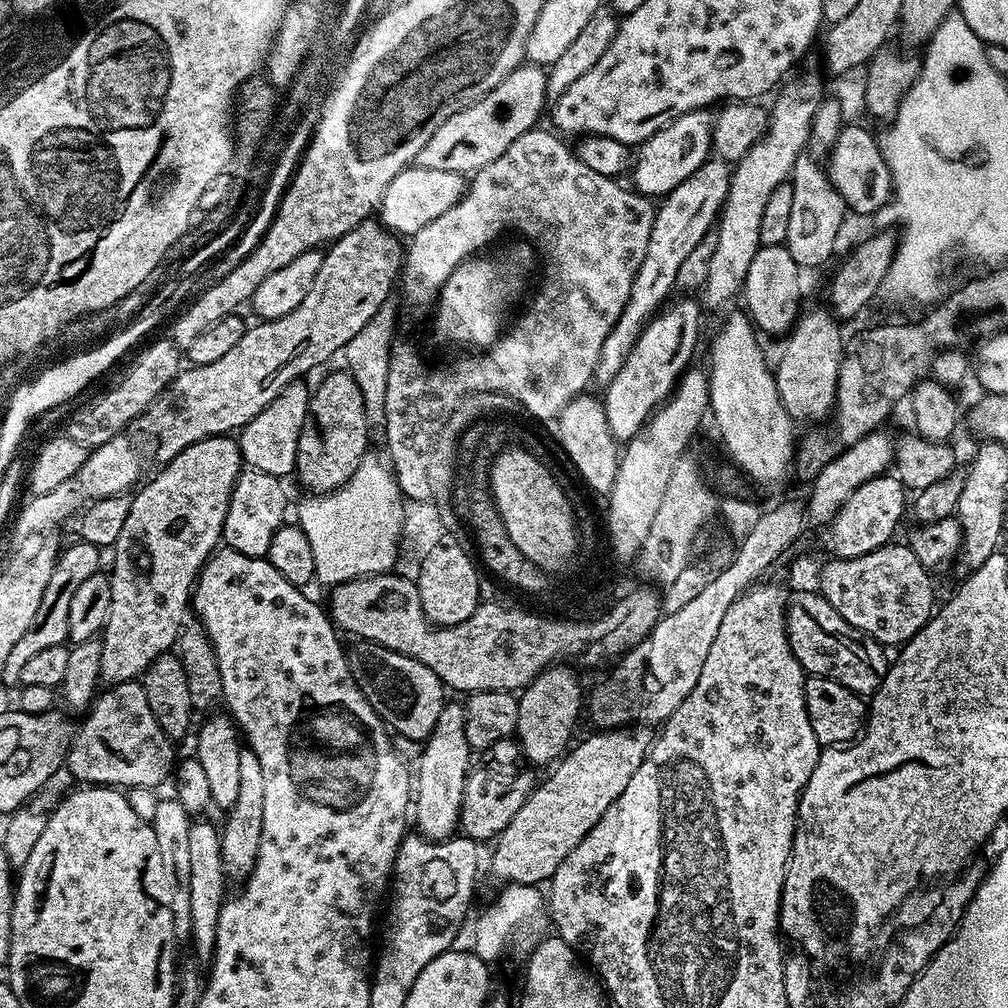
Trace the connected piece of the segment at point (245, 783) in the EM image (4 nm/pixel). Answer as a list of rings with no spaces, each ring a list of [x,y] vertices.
[[[241,747],[238,758],[239,785],[238,798],[234,806],[227,809],[228,816],[220,828],[220,845],[222,846],[222,866],[229,885],[243,886],[248,883],[250,874],[258,858],[258,846],[262,840],[262,809],[266,803],[266,781],[262,775],[262,766],[252,749]]]

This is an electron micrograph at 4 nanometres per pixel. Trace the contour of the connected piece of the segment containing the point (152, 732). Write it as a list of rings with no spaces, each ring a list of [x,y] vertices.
[[[128,681],[104,691],[93,701],[73,748],[65,755],[66,770],[75,781],[90,786],[157,789],[175,769],[175,745],[158,726],[143,685]]]

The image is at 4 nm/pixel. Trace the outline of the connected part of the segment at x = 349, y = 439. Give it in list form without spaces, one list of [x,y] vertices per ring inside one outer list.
[[[346,370],[330,373],[314,388],[308,402],[308,417],[298,438],[295,479],[300,479],[312,494],[333,492],[350,482],[360,463],[369,455],[368,432],[370,433],[370,425],[366,418],[366,406],[362,402],[362,390],[358,390],[358,382],[354,382],[354,378]]]

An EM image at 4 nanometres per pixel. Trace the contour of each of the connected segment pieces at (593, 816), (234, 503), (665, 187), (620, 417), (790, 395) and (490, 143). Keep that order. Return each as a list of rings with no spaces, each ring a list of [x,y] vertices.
[[[621,726],[593,733],[580,745],[577,743],[551,769],[553,772],[529,796],[527,793],[521,799],[510,822],[495,837],[492,872],[505,885],[540,886],[543,880],[551,881],[566,854],[594,830],[598,818],[626,790],[630,778],[634,778],[638,766],[648,757],[654,739],[653,729],[648,726]]]
[[[245,467],[241,471],[236,480],[234,490],[230,494],[230,506],[224,523],[222,540],[227,547],[238,550],[238,554],[267,557],[270,550],[270,540],[274,538],[274,534],[280,529],[281,524],[285,523],[287,517],[284,515],[288,512],[288,492],[284,489],[284,484],[285,481],[281,477],[266,474],[262,470]]]
[[[708,110],[687,112],[671,120],[645,144],[639,145],[630,164],[631,187],[642,196],[663,198],[674,190],[674,186],[682,186],[682,182],[686,182],[686,178],[690,178],[690,174],[694,174],[694,170],[698,170],[698,166],[710,158],[713,119],[713,113]]]
[[[673,299],[648,321],[622,370],[618,370],[618,374],[603,389],[606,422],[610,422],[610,430],[617,441],[627,442],[640,433],[653,412],[675,392],[680,377],[693,363],[692,355],[695,354],[696,343],[700,340],[702,308],[697,301],[697,305],[692,301],[695,299],[680,299],[684,300]]]
[[[827,307],[824,308],[812,308],[799,317],[787,333],[788,341],[780,352],[780,361],[774,364],[780,401],[794,422],[824,422],[827,416],[829,419],[833,415],[836,406],[838,370],[844,361],[846,339],[840,333],[841,321]]]
[[[525,62],[506,74],[490,94],[466,106],[466,110],[458,110],[458,114],[446,118],[446,122],[434,130],[434,138],[422,146],[415,163],[421,168],[474,174],[502,155],[514,138],[522,138],[522,134],[537,127],[541,123],[544,103],[549,103],[549,100],[547,71],[541,65]]]

